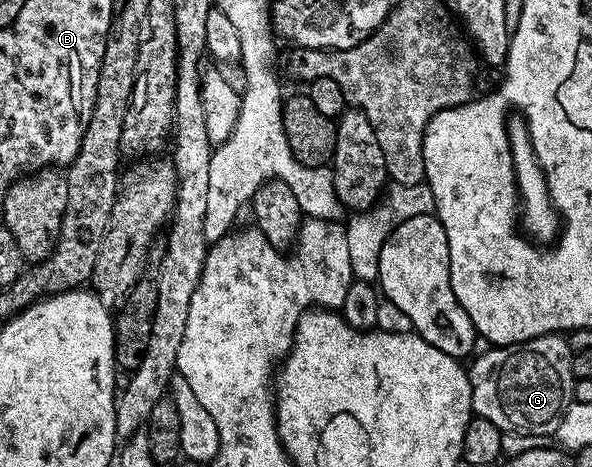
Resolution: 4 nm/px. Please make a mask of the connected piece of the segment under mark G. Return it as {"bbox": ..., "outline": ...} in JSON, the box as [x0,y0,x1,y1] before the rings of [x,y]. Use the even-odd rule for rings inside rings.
{"bbox":[469,332,576,439],"outline":[[[551,332],[532,341],[522,341],[519,345],[491,347],[488,350],[488,353],[480,352],[469,365],[474,416],[489,419],[489,423],[493,423],[503,434],[519,433],[536,439],[547,437],[550,433],[551,436],[558,434],[561,419],[575,401],[576,379],[570,340]]]}

